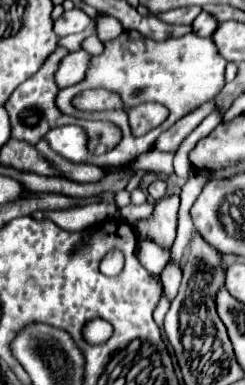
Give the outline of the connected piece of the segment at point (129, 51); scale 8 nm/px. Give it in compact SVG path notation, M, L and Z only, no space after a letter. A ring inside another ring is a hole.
M122 32L116 40L104 42L106 50L100 56L94 56L86 74L86 80L60 90L56 104L60 110L64 110L66 114L72 114L76 118L86 118L86 120L112 120L120 130L122 130L122 138L120 142L108 150L102 156L94 156L88 152L86 146L76 146L74 142L62 142L60 138L50 138L52 148L62 154L64 158L72 160L72 162L84 162L90 160L90 164L96 166L122 166L122 164L130 164L136 156L140 156L142 152L148 152L154 148L156 138L168 130L176 120L180 120L182 116L186 116L188 112L192 112L194 108L198 108L200 104L204 104L210 98L216 98L218 92L224 86L224 68L226 68L226 60L220 56L216 44L212 38L200 38L194 32L186 34L182 38L168 38L164 42L156 42L150 38L140 36L138 32ZM86 88L104 88L110 90L114 94L120 96L124 110L102 110L102 112L82 112L78 108L72 106L72 98L76 94L80 94ZM140 90L140 94L136 96L134 92ZM146 102L158 102L162 106L166 106L170 110L168 118L156 126L154 130L150 130L148 134L134 138L128 126L128 112L126 108L138 106L138 104L146 104Z

